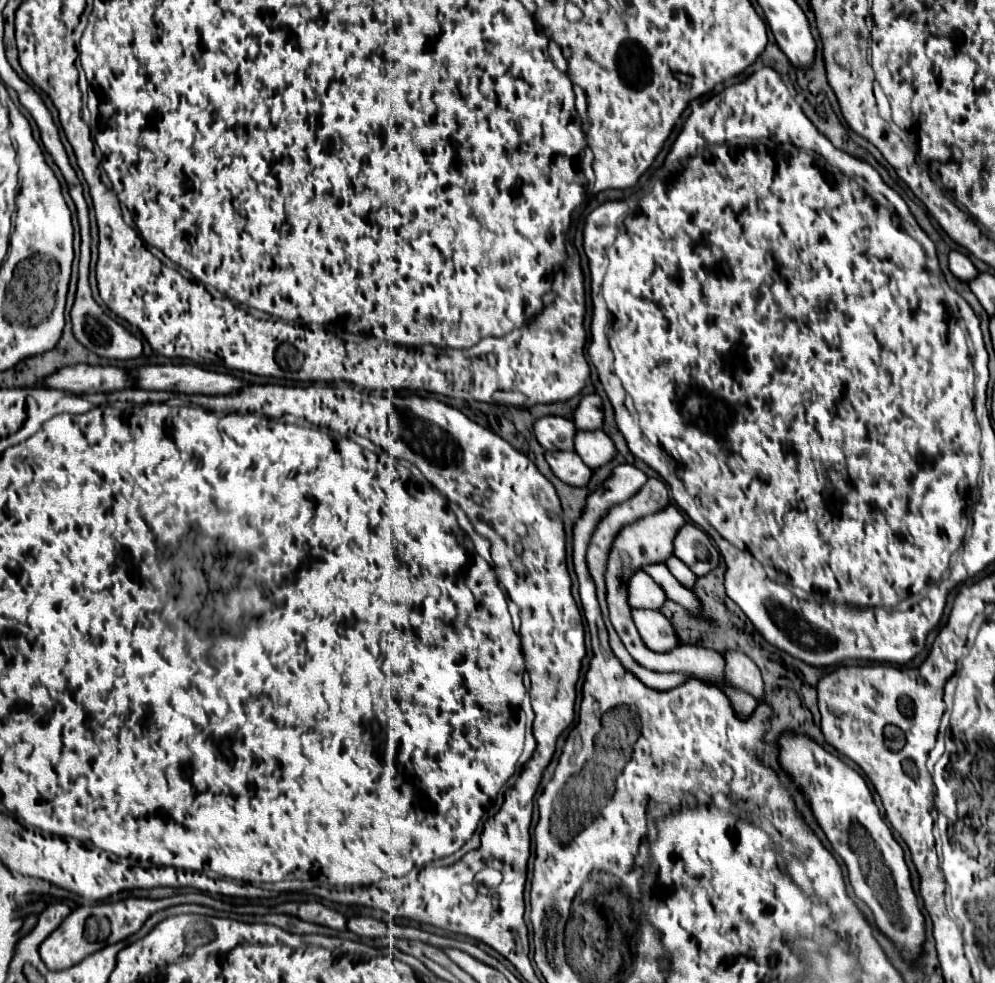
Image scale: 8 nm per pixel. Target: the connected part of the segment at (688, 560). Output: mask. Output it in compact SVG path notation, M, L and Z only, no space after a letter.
M685 524L675 538L675 556L697 576L707 576L721 562L721 552L713 540L695 524Z

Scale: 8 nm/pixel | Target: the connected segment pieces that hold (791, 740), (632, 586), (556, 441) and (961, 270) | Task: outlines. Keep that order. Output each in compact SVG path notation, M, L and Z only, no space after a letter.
M795 734L781 736L779 762L811 800L813 814L817 816L833 850L845 860L849 868L849 880L857 898L873 910L875 926L901 946L901 956L905 962L917 960L923 940L926 939L923 925L927 918L931 918L923 916L917 906L917 896L911 888L903 850L893 838L889 826L881 820L879 808L875 806L863 776L837 756L823 750L817 742Z
M637 572L629 580L629 604L631 608L651 608L659 610L665 604L665 592L653 578L645 572Z
M545 416L535 422L535 436L545 450L573 450L575 424L563 416Z
M955 250L949 254L949 268L959 280L965 280L965 282L971 282L973 278L979 276L979 272L971 264L971 260L967 256L963 256L961 252L955 252Z

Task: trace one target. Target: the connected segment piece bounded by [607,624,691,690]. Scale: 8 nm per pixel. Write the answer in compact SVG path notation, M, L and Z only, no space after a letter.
M607 624L607 630L609 630L609 640L611 640L611 648L615 652L615 656L621 660L621 664L631 670L643 684L647 684L649 688L655 688L655 690L669 690L669 688L675 688L675 686L681 686L685 680L689 680L691 676L689 674L675 674L675 672L653 672L653 670L647 670L647 668L641 668L633 656L629 656L629 652L623 648L625 644L621 644L621 638L617 636L617 632L613 632L613 626Z

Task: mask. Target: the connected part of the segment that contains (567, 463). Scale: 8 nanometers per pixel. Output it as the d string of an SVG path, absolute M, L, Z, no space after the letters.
M547 452L547 462L555 476L571 486L587 486L593 470L579 460L577 452Z

